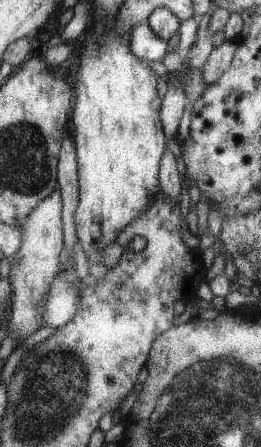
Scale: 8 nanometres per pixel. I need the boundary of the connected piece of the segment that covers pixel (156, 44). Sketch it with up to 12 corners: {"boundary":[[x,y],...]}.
{"boundary":[[146,21],[130,28],[131,51],[141,61],[157,61],[166,43]]}

